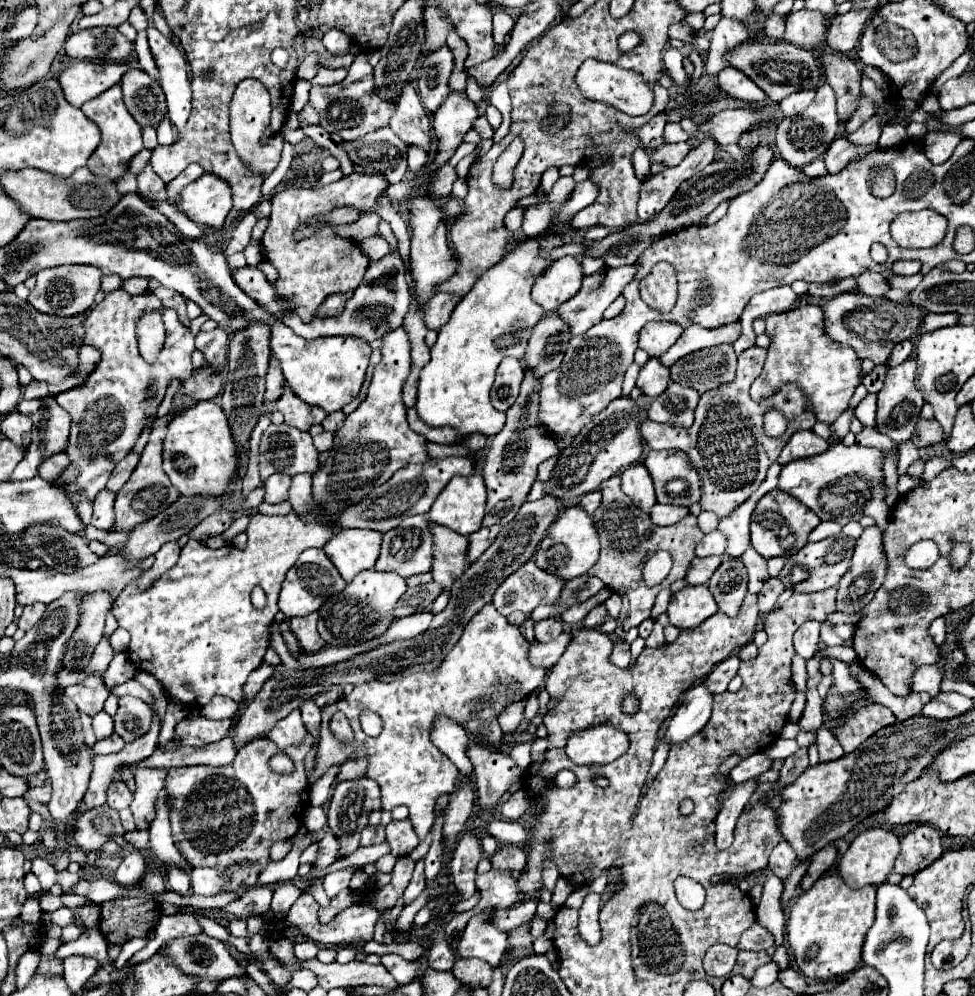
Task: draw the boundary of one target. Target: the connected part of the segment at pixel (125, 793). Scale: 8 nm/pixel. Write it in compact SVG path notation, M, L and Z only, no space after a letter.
M112 780L108 786L108 806L114 810L124 810L132 802L132 792L122 780Z

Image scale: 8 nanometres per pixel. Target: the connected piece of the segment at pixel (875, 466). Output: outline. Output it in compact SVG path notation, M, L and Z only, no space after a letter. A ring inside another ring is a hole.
M838 442L820 456L794 460L782 466L778 488L796 496L822 520L832 520L844 526L852 520L860 520L862 516L872 516L878 522L878 528L884 532L884 526L888 526L890 508L884 502L882 466L884 452L858 444L844 446Z

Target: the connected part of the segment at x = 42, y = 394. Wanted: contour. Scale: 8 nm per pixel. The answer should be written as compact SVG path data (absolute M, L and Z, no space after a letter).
M32 380L26 388L24 388L24 398L26 400L34 400L34 398L46 398L48 396L48 384L46 382L38 382Z

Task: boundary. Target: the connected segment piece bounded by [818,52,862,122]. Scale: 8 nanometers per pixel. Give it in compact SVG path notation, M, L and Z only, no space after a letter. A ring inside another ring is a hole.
M824 52L818 56L818 60L824 70L826 82L836 92L838 116L842 122L846 122L846 118L856 110L860 98L860 66L852 58L836 52Z

